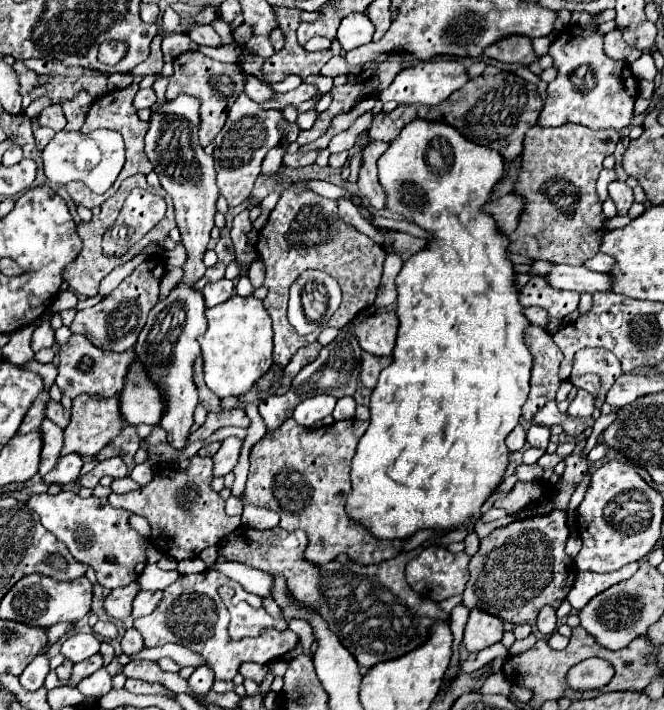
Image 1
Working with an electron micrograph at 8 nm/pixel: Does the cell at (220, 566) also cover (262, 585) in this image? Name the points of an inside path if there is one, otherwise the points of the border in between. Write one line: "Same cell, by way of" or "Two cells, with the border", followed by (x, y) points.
Same cell, by way of (241, 573)

